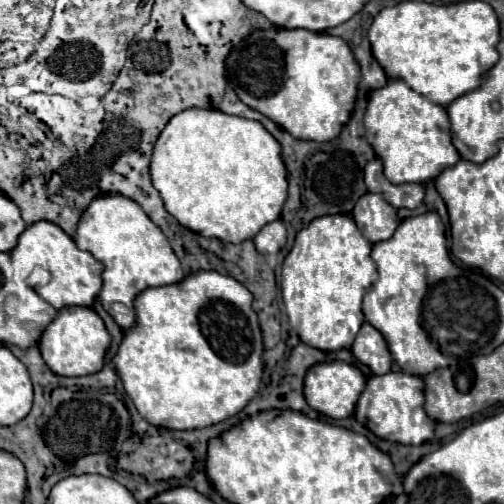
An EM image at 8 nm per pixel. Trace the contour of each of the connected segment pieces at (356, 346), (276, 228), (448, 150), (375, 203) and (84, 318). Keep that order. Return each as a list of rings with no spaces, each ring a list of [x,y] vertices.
[[[371,323],[361,325],[351,351],[357,357],[357,361],[367,365],[373,373],[389,373],[393,363],[389,345],[385,337]]]
[[[277,219],[267,223],[257,235],[255,235],[255,247],[259,253],[279,253],[279,249],[285,245],[285,225]]]
[[[391,79],[385,87],[371,91],[363,125],[365,137],[383,161],[383,173],[391,183],[427,183],[461,159],[451,143],[447,111],[415,93],[401,79]]]
[[[365,193],[355,203],[355,209],[351,215],[353,215],[355,223],[359,225],[361,233],[371,243],[379,243],[379,241],[389,239],[399,225],[397,209],[393,205],[389,205],[377,193]]]
[[[63,307],[45,327],[39,339],[39,351],[53,373],[65,377],[81,377],[97,373],[103,367],[103,357],[109,343],[111,337],[105,329],[105,323],[91,307]]]

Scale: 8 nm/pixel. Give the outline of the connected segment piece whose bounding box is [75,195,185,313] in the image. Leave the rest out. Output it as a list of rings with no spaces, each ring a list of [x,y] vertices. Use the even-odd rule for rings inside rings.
[[[123,195],[95,197],[79,219],[75,243],[79,249],[89,251],[105,267],[99,299],[109,313],[113,303],[133,309],[133,299],[139,291],[179,283],[185,277],[183,267],[179,271],[181,263],[175,257],[165,233],[145,215],[137,201]]]

